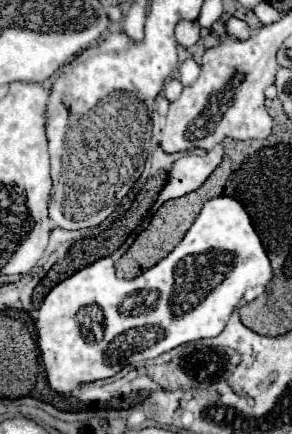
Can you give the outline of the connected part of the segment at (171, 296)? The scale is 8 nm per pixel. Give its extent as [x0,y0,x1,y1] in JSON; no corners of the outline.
[39,145,269,395]

